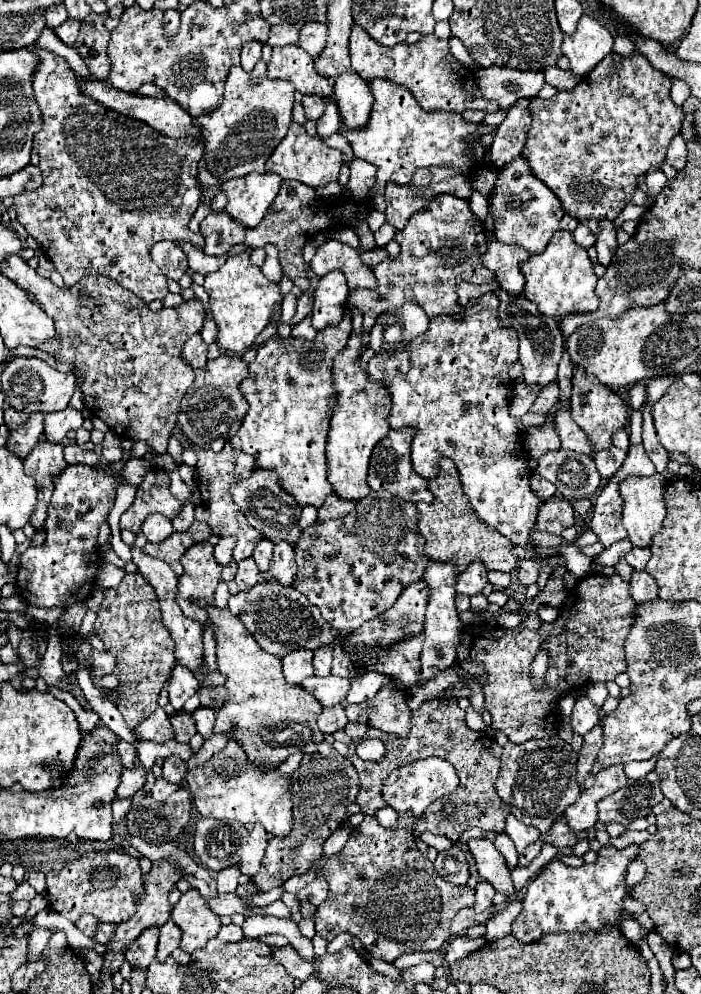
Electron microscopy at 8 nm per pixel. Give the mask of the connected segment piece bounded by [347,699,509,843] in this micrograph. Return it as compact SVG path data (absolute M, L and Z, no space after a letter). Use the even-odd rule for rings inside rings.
M431 699L431 701L425 701L419 709L415 709L411 715L413 715L411 733L407 737L389 735L389 739L385 741L387 751L379 761L359 759L355 753L357 741L349 743L347 757L353 763L353 767L357 769L359 781L361 781L361 789L355 799L355 803L361 807L361 811L365 815L375 815L375 809L385 805L381 799L381 785L393 769L409 765L413 761L425 759L425 757L441 757L455 767L461 783L451 795L439 799L435 805L431 805L425 811L427 829L433 835L443 835L443 837L451 839L453 843L457 843L461 833L465 833L471 827L501 833L505 829L505 819L509 815L509 805L495 791L495 779L497 779L499 765L501 765L501 747L485 731L471 731L465 725L465 711L459 709L457 701L449 701L445 707L439 707L439 701ZM445 803L455 803L455 813L449 819L441 817L441 809Z

